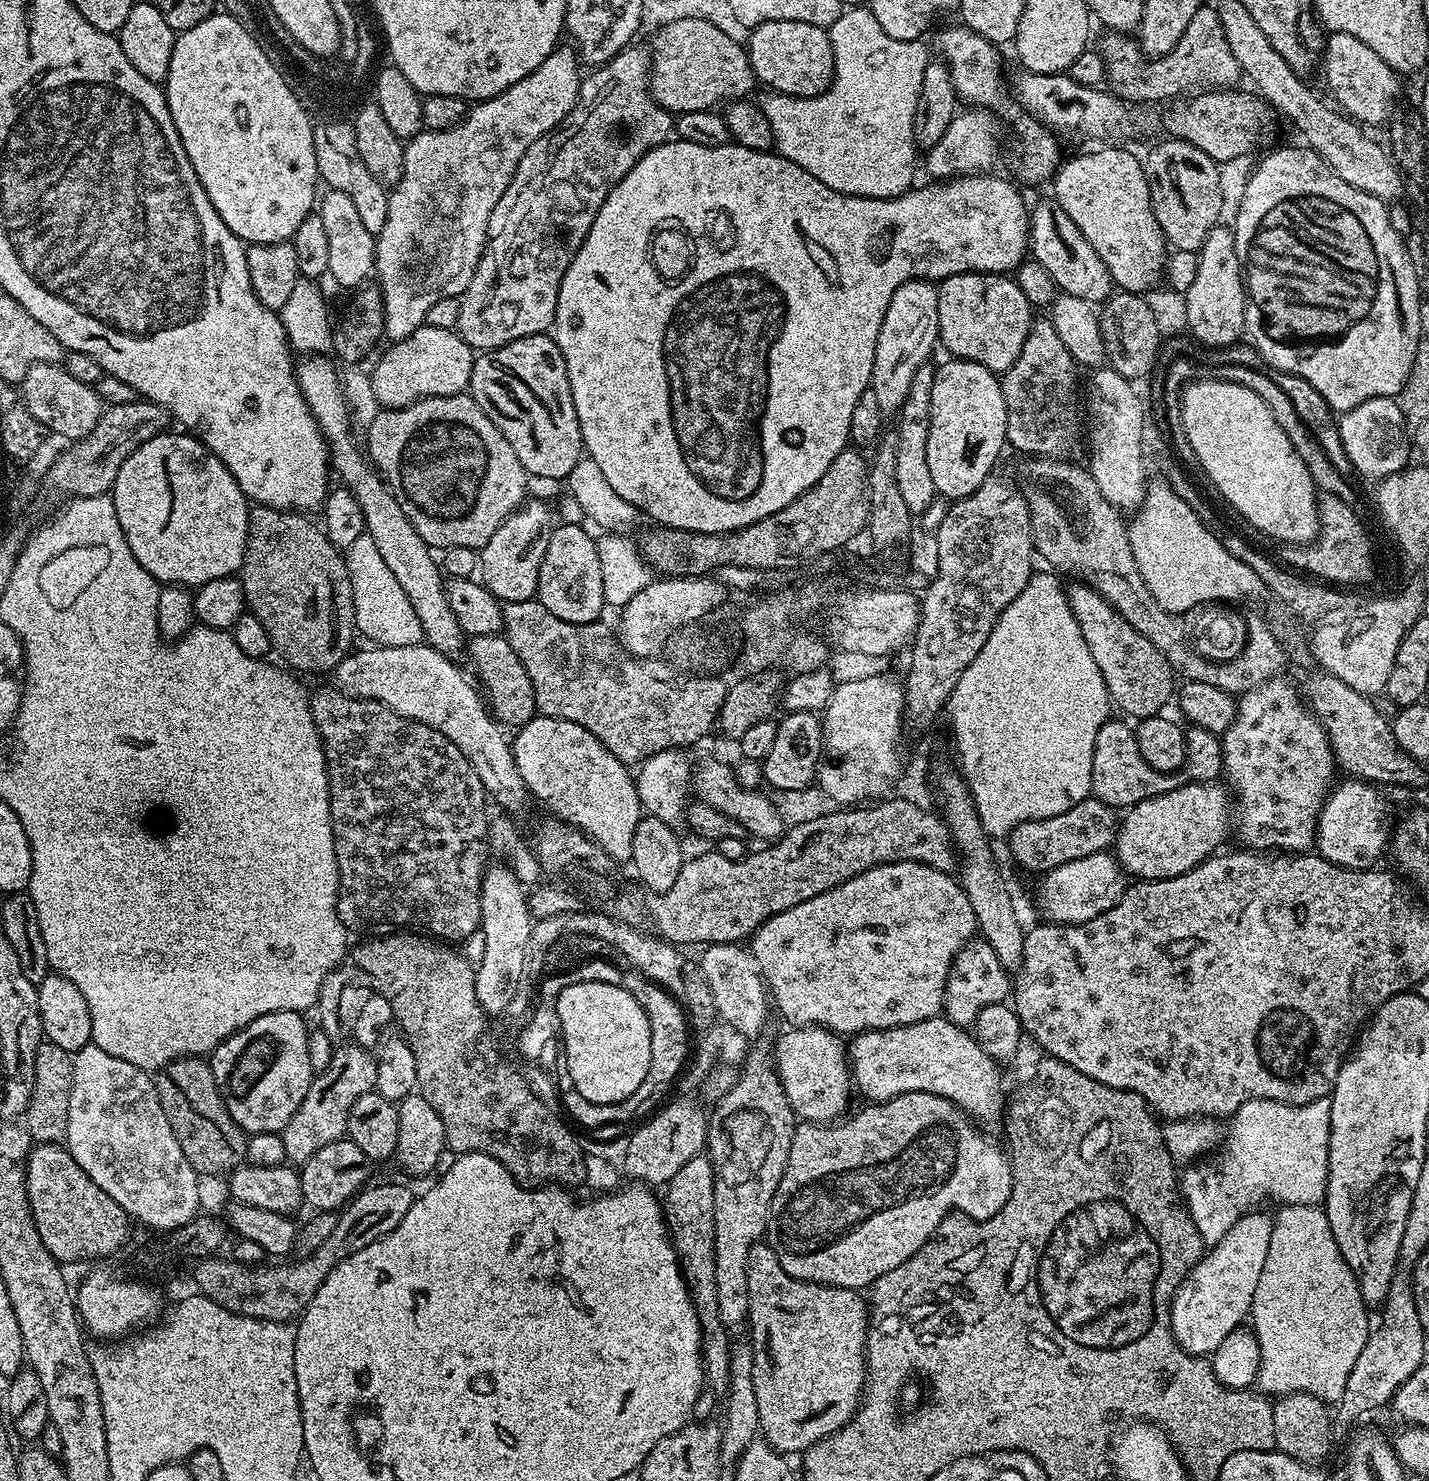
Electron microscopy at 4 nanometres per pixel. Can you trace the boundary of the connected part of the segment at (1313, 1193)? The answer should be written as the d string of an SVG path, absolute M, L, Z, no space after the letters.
M1328 1096L1309 1104L1251 1100L1230 1117L1229 1124L1232 1125L1226 1128L1226 1139L1219 1151L1203 1162L1185 1167L1188 1169L1178 1180L1184 1206L1205 1246L1222 1242L1237 1218L1267 1196L1280 1200L1281 1205L1319 1205L1328 1188Z

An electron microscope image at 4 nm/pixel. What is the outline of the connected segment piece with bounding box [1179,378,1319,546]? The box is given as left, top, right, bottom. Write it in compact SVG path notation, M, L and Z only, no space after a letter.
M1200 378L1188 384L1180 398L1181 422L1179 427L1188 440L1188 447L1200 459L1206 475L1212 484L1224 495L1224 500L1248 524L1253 524L1260 532L1273 536L1276 540L1285 540L1285 545L1305 545L1311 543L1319 530L1318 489L1312 481L1306 462L1294 450L1290 438L1274 422L1274 414L1246 386L1230 382L1218 382L1211 378Z

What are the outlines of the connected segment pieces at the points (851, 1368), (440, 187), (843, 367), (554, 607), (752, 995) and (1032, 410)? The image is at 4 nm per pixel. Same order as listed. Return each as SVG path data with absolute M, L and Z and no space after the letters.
M766 1242L758 1243L750 1250L750 1258L748 1259L748 1318L750 1329L752 1328L750 1343L752 1345L752 1357L754 1358L754 1370L752 1371L754 1395L758 1397L758 1418L760 1419L760 1431L763 1439L777 1452L781 1454L789 1454L788 1452L803 1453L822 1438L842 1430L842 1426L846 1426L846 1422L850 1422L850 1418L860 1407L864 1391L864 1373L866 1371L864 1366L864 1343L868 1337L868 1313L870 1311L869 1301L865 1297L863 1300L860 1296L863 1295L855 1288L815 1284L786 1274L786 1270L782 1270L774 1250Z
M557 46L544 59L542 66L538 66L533 72L526 74L526 78L522 78L522 82L514 82L514 86L510 86L505 92L498 94L494 98L473 103L465 111L464 120L461 124L455 124L450 130L438 130L437 132L422 130L417 136L413 136L411 140L405 143L402 178L397 184L391 185L388 193L386 226L382 226L380 233L375 236L376 267L374 269L374 280L382 294L382 302L384 303L384 336L387 339L390 338L389 341L395 342L406 338L415 328L424 323L426 314L430 314L430 306L434 306L434 302L451 296L459 298L464 295L464 292L470 286L470 282L474 278L474 270L484 253L484 245L488 243L490 214L494 214L494 206L498 206L498 198L502 198L502 194L506 194L506 190L518 170L521 158L526 154L526 150L530 150L530 146L534 146L534 142L539 136L544 136L547 132L551 132L553 128L559 126L570 114L572 107L576 105L576 95L580 93L582 79L582 72L579 72L579 70L581 71L582 65L575 51L571 47L564 47Z
M672 138L672 139L669 139L669 141L668 141L668 143L667 143L667 144L660 144L660 145L659 145L659 146L657 146L657 148L651 148L651 149L650 149L650 151L648 151L648 153L647 153L647 154L645 154L645 156L644 156L644 157L643 157L643 158L641 158L641 160L639 160L639 162L637 162L637 164L636 164L636 165L635 165L635 166L634 166L634 170L630 170L630 174L626 174L626 178L622 178L622 182L618 182L618 186L614 186L614 187L613 187L613 188L612 188L612 189L611 189L611 190L610 190L610 194L609 194L609 195L608 195L608 197L607 197L607 198L606 198L606 202L602 202L602 206L601 206L601 207L600 207L600 209L599 209L599 210L598 210L598 218L594 218L594 226L590 226L590 234L586 234L586 238L585 238L585 239L584 239L584 241L583 241L583 242L582 242L582 246L581 246L581 247L580 247L580 248L579 248L579 249L578 249L578 250L577 250L577 251L576 251L576 253L575 253L575 254L574 254L574 262L570 262L570 266L569 266L569 267L568 267L568 269L567 269L567 270L566 270L566 274L565 274L565 275L564 275L564 277L563 277L563 278L562 278L562 286L561 286L561 287L560 287L560 289L559 289L559 290L558 290L558 306L557 306L557 307L556 307L556 322L555 322L555 325L554 325L554 339L555 339L555 341L556 341L556 345L557 345L557 346L558 346L558 350L562 350L562 354L563 354L563 355L564 355L564 361L565 361L565 362L566 362L566 374L567 374L567 375L568 375L568 381L569 381L569 382L570 382L570 394L571 394L571 395L572 395L572 397L573 397L573 398L574 398L574 410L575 410L575 411L576 411L576 413L577 413L577 414L578 414L578 426L579 426L579 427L580 427L580 429L581 429L581 430L582 430L582 442L583 442L583 443L584 443L584 450L585 450L585 453L586 453L586 456L587 456L587 457L588 457L588 458L590 458L590 459L593 459L593 460L594 460L594 462L598 462L598 470L602 470L602 473L603 473L603 476L604 476L604 477L605 477L605 478L606 478L606 479L607 479L607 481L608 481L608 482L610 482L610 485L611 485L611 489L613 489L613 490L614 490L614 491L615 491L615 493L617 493L617 494L618 494L618 495L619 495L619 497L621 497L621 498L624 498L624 499L625 499L625 500L626 500L626 502L628 502L628 503L630 503L630 505L631 505L631 506L634 506L634 507L635 507L635 508L636 508L636 509L638 509L638 511L640 511L640 512L641 512L641 513L642 513L642 514L643 514L643 515L644 515L644 516L645 516L645 517L647 517L647 519L648 519L648 516L649 516L649 518L650 518L650 519L652 519L652 520L657 520L657 521L656 521L656 522L655 522L655 523L656 523L656 524L657 524L657 525L660 525L660 526L663 526L663 527L666 527L666 528L676 528L676 529L677 529L677 530L678 530L678 531L679 531L679 532L718 532L718 533L721 533L721 534L727 534L727 533L729 533L729 532L737 532L737 530L738 530L738 529L740 529L740 528L745 528L745 527L746 527L746 526L750 526L750 525L751 525L751 524L753 524L753 523L754 523L754 522L758 522L758 521L759 521L759 520L761 520L761 519L762 519L762 518L766 518L766 517L767 517L767 516L769 516L769 515L770 515L770 514L774 514L774 513L775 513L775 512L777 512L777 511L778 511L778 510L782 510L782 509L783 509L783 508L785 508L785 507L786 507L786 506L790 506L790 502L794 502L794 498L798 498L798 497L799 497L799 496L800 496L800 495L801 495L801 494L803 494L803 492L805 492L805 491L806 491L806 490L810 490L810 489L811 489L811 488L812 488L812 487L814 487L814 485L816 485L816 484L817 484L817 482L819 482L819 480L820 480L820 479L821 479L821 478L822 478L822 474L826 474L826 470L827 470L827 469L828 469L828 467L830 467L830 462L834 462L834 458L838 458L838 454L839 454L839 453L840 453L840 452L842 452L842 451L844 451L844 449L845 449L845 447L846 447L846 445L847 445L847 444L848 444L848 443L849 443L849 439L848 439L848 431L849 431L849 430L850 430L850 417L851 417L851 415L852 415L852 411L853 411L853 410L854 410L854 405L855 405L855 404L857 404L857 402L858 402L858 398L862 398L862 394L863 394L863 393L864 393L864 392L866 392L866 391L869 391L869 388L870 388L870 385L871 385L871 382L872 382L872 371L873 371L873 370L874 370L874 346L875 346L875 345L876 345L876 343L877 343L877 342L878 342L878 330L882 330L882 318L886 318L886 306L890 306L890 298L894 298L894 290L898 290L898 286L902 286L902 285L903 285L903 284L904 284L904 283L906 283L906 281L908 281L908 280L915 280L915 279L917 279L917 278L919 278L919 279L921 279L921 280L927 280L927 281L929 281L929 282L939 282L939 281L942 281L942 280L945 280L945 279L946 279L946 277L947 277L947 276L953 276L953 275L954 275L954 274L962 274L962 273L963 273L963 272L995 272L995 273L997 273L997 274L1008 274L1008 273L1011 273L1011 272L1012 272L1012 271L1013 271L1013 270L1015 270L1015 269L1017 269L1017 268L1019 268L1019 267L1020 267L1020 265L1021 265L1021 264L1023 264L1023 263L1024 263L1024 261L1025 261L1025 259L1026 259L1026 257L1027 257L1027 256L1028 256L1028 255L1029 255L1029 252L1030 252L1030 249L1029 249L1029 246L1028 246L1028 218L1029 218L1029 215L1030 215L1030 208L1029 208L1029 205L1028 205L1028 204L1027 204L1027 203L1026 203L1026 204L1025 204L1025 205L1024 205L1024 200L1023 200L1023 198L1022 198L1022 197L1020 197L1020 192L1019 192L1019 190L1018 190L1018 189L1016 189L1016 188L1015 188L1015 186L1016 186L1016 187L1017 187L1017 185L1016 185L1016 184L1015 184L1015 183L1013 183L1013 181L1012 181L1012 180L1011 180L1011 179L1009 179L1009 180L1010 180L1010 181L1008 181L1008 180L1003 180L1003 178L1002 178L1002 177L1000 177L1000 176L988 176L988 175L992 175L992 174L977 174L977 175L975 175L975 176L953 176L953 177L951 177L951 178L949 178L949 179L946 179L946 180L942 180L942 181L939 181L939 182L928 182L928 183L932 183L932 184L924 184L924 185L922 185L922 186L921 186L921 188L919 188L919 186L916 186L916 187L913 187L913 188L912 188L912 189L911 189L911 190L909 190L909 191L907 191L907 192L904 192L904 193L902 193L902 194L901 194L901 195L900 195L900 196L895 196L895 198L894 198L894 199L892 199L892 200L891 200L891 199L890 199L890 198L866 198L866 197L865 197L865 196L851 196L851 195L850 195L850 194L842 194L842 193L841 193L841 192L839 192L839 191L838 191L838 190L830 190L830 186L826 186L826 182L818 182L818 178L814 178L814 174L810 174L810 173L809 173L809 172L807 172L807 171L806 171L806 170L802 170L802 166L798 166L798 165L797 165L797 164L795 164L795 163L794 163L794 162L790 162L790 161L789 161L789 160L788 160L788 159L786 159L786 158L785 158L785 157L784 157L784 156L781 156L781 155L779 155L779 154L777 154L777 153L776 153L776 152L775 152L775 151L772 151L772 150L769 150L769 151L766 151L766 152L759 152L759 151L758 151L758 150L750 150L750 149L749 149L749 148L747 148L747 147L746 147L746 146L742 146L742 145L741 145L741 144L738 144L738 143L735 143L735 142L729 142L729 143L726 143L726 144L723 144L723 145L722 145L722 146L698 146L698 145L697 145L697 144L695 144L695 143L694 143L694 142L686 142L686 141L685 141L685 140L682 140L682 139L679 139L679 138Z
M561 523L553 527L550 534L550 546L546 546L546 558L542 558L542 570L538 570L538 590L536 596L554 618L562 622L574 622L575 624L594 624L601 619L606 611L606 603L603 596L602 569L596 549L596 541L593 534L587 532L587 527L581 525L568 525Z
M739 943L707 945L698 961L712 992L712 1006L720 1014L722 1022L735 1026L749 1040L755 1039L763 1028L770 1012L767 987L763 982L760 967L752 954Z
M1040 318L1033 319L1032 325L1030 326L1030 330L1026 334L1026 342L1022 342L1022 354L1018 354L1018 358L1014 362L1014 366L1010 366L1003 374L1000 376L1000 385L1002 386L1002 398L1006 398L1006 410L1008 411L1008 421L1006 422L1006 430L1008 431L1007 443L1009 445L1012 444L1017 448L1020 452L1028 452L1024 454L1031 454L1036 458L1047 458L1049 460L1062 460L1067 461L1069 458L1072 458L1072 455L1075 454L1076 451L1079 450L1080 444L1082 448L1082 396L1076 393L1076 371L1078 371L1078 365L1076 359L1070 354L1070 350L1066 350L1066 345L1062 342L1062 338L1058 338L1058 330L1054 330L1054 326L1052 325L1051 319L1044 318L1044 320L1040 320Z

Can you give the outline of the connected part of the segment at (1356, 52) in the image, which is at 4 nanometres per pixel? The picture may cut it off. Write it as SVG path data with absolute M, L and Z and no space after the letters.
M1331 33L1324 42L1323 68L1324 80L1328 83L1333 98L1337 100L1335 103L1352 120L1364 126L1384 126L1393 119L1396 99L1400 96L1401 77L1390 66L1386 66L1386 62L1382 62L1382 58L1374 54L1374 50L1370 50L1366 42L1358 42L1354 34Z

